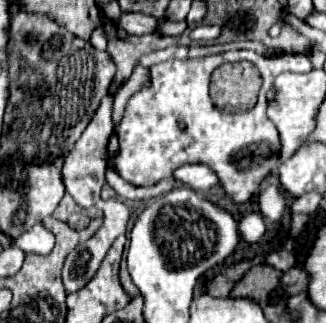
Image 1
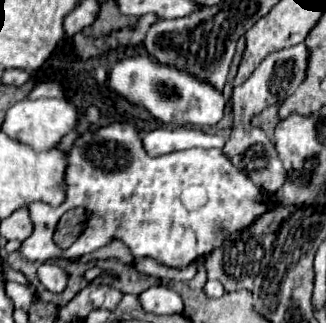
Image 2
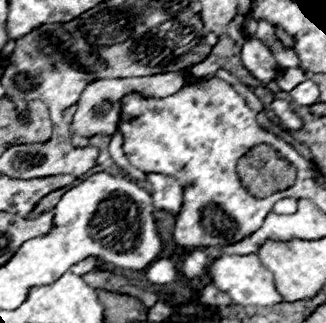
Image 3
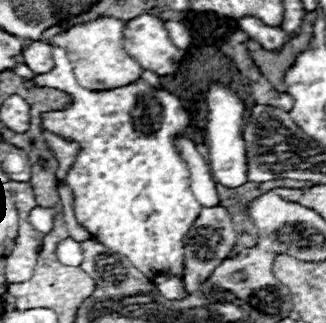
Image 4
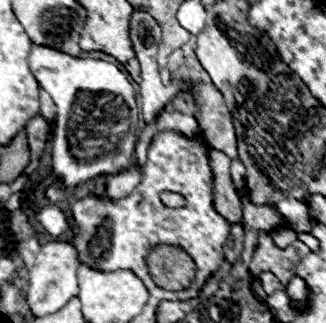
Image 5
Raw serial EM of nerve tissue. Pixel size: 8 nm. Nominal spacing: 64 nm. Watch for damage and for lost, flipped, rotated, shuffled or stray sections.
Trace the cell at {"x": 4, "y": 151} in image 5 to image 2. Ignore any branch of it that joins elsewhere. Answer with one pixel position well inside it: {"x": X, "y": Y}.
{"x": 109, "y": 18}

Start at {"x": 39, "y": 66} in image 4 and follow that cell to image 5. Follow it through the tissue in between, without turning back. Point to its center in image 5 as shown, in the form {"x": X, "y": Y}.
{"x": 111, "y": 299}

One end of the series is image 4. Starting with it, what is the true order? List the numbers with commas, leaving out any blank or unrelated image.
4, 2, 3, 1, 5

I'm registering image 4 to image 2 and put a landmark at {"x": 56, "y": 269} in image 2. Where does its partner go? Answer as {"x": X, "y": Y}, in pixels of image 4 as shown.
{"x": 20, "y": 109}

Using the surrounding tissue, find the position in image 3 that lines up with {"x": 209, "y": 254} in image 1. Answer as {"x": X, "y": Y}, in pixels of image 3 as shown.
{"x": 120, "y": 255}

